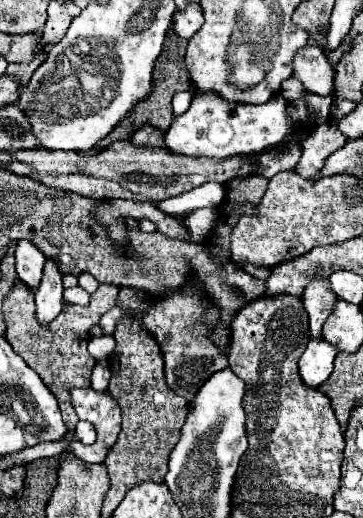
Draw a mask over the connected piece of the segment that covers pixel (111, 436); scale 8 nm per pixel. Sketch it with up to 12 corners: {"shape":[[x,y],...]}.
{"shape":[[74,388],[78,418],[92,422],[98,442],[84,462],[104,462],[122,416],[110,392]]}

